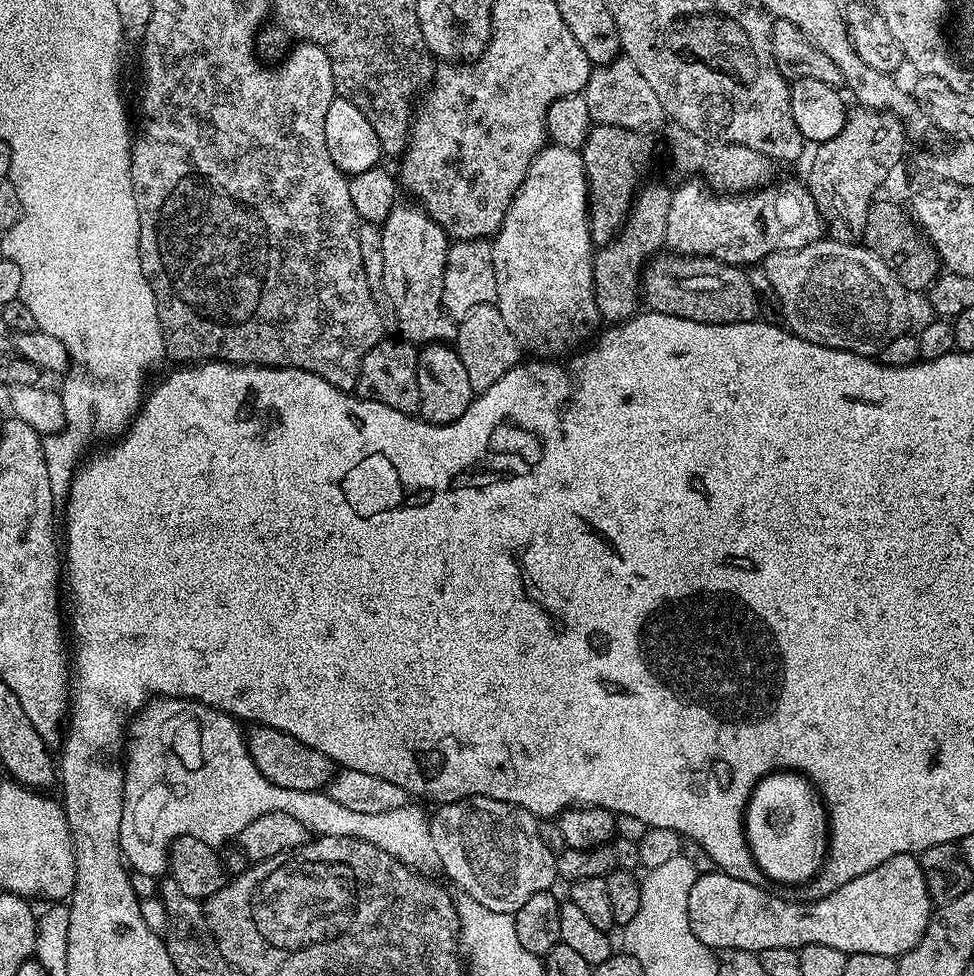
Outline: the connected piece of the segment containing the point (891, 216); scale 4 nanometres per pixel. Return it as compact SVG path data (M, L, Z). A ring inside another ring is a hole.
M879 200L868 205L866 213L868 225L864 228L863 243L871 252L878 254L878 258L882 258L886 266L890 266L892 273L896 275L897 280L903 282L905 288L909 290L931 288L933 280L942 272L942 261L936 255L935 247L905 209L904 213L898 205L891 204L888 200Z

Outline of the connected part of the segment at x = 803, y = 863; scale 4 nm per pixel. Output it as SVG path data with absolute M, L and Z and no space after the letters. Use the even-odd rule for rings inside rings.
M780 776L760 785L748 817L749 855L761 873L776 882L798 886L815 877L826 844L826 828L820 805L807 784Z

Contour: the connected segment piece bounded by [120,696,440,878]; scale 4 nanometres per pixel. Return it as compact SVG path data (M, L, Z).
M178 696L149 699L131 717L126 728L126 756L128 752L128 761L123 761L122 764L124 769L124 805L122 806L122 826L120 827L120 851L123 852L124 859L130 865L131 871L150 874L157 878L163 877L168 870L168 849L173 840L180 836L193 836L194 838L202 838L202 842L207 844L221 846L220 844L226 843L227 840L230 840L230 842L235 841L244 827L250 825L250 822L253 822L256 818L260 818L264 814L270 814L271 811L288 812L320 836L353 836L359 840L370 842L374 846L378 846L378 850L386 850L386 854L398 858L403 862L405 868L411 868L421 874L431 873L431 868L435 869L439 865L438 850L434 850L434 838L430 838L432 821L427 811L424 813L420 808L405 806L398 810L386 810L386 814L362 814L362 810L350 810L350 806L342 806L341 803L334 802L334 798L330 798L323 791L291 792L282 786L274 786L274 782L264 778L262 770L258 770L258 766L254 766L254 758L250 758L248 753L248 742L245 733L243 731L239 732L236 727L238 727L237 721L233 717L219 712L217 708L211 708L209 704L200 704L196 700L186 700Z

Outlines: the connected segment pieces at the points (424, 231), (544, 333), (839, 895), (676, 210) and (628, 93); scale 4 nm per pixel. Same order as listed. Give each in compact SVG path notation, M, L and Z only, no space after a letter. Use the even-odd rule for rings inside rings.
M397 203L396 208L390 210L390 218L386 218L380 228L384 285L388 304L396 311L396 328L400 331L397 333L417 346L452 342L455 341L458 324L444 308L442 298L450 237L423 208L408 204Z
M549 143L533 158L522 186L510 202L510 210L506 210L499 232L491 241L496 279L494 307L502 314L506 326L510 326L510 334L514 334L521 349L525 353L532 352L528 354L533 357L567 357L573 350L587 345L601 327L592 273L594 245L588 225L589 207L588 175L583 155L577 149Z
M907 852L886 858L882 866L858 874L858 878L838 886L834 894L826 894L821 900L783 900L760 884L742 882L742 878L730 878L730 874L717 870L697 875L688 903L690 930L708 948L757 954L771 948L799 950L807 944L817 944L834 946L834 950L846 953L899 958L922 938L933 911L919 859Z
M699 179L689 180L692 180L689 184L682 185L680 189L677 187L673 191L670 210L666 214L664 243L673 253L681 256L710 256L714 260L722 261L723 264L753 266L759 265L775 252L804 248L821 239L822 217L812 195L808 193L803 183L795 184L792 180L781 179L780 188L769 186L743 194L721 194Z
M617 58L611 64L596 66L589 71L588 85L583 96L590 110L590 118L596 124L613 124L629 130L652 128L659 120L665 119L664 108L658 102L658 94L650 87L650 82L638 74L638 66L627 58Z

